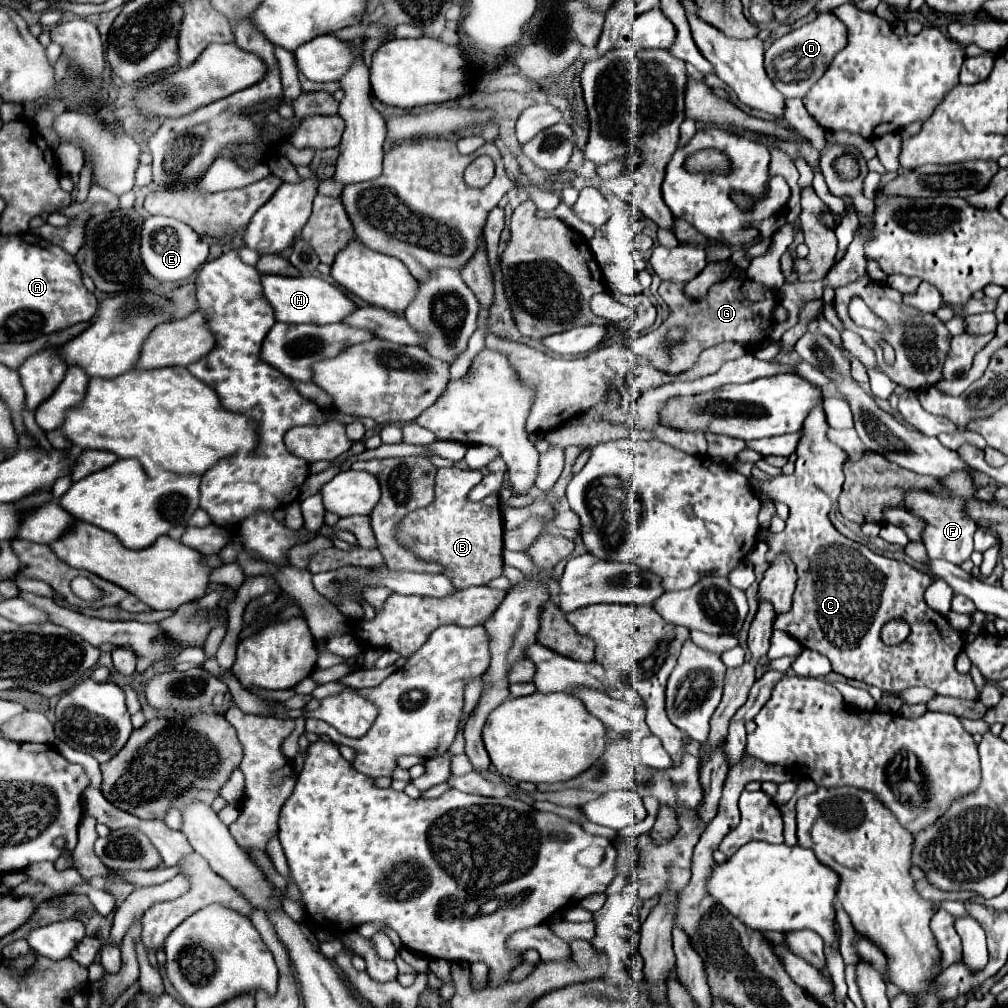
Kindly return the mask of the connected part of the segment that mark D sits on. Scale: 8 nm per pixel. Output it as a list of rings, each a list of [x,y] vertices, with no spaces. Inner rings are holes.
[[[817,15],[815,21],[805,23],[803,27],[791,31],[789,35],[777,39],[765,51],[765,71],[775,87],[783,93],[789,91],[789,97],[803,99],[805,93],[817,83],[817,79],[827,71],[831,59],[847,45],[847,29],[833,15]],[[787,79],[787,81],[783,81]]]

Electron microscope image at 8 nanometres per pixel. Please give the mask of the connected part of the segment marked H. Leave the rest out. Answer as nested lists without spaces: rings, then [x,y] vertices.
[[[261,275],[263,297],[273,307],[275,319],[281,323],[339,323],[347,313],[355,309],[355,303],[343,295],[335,285],[313,277],[313,275],[299,275],[299,277],[283,277],[283,275]]]

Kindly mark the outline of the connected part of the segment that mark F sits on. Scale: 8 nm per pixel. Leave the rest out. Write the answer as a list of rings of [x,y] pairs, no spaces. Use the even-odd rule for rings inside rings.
[[[953,471],[951,475],[941,479],[941,489],[947,491],[947,495],[939,495],[939,491],[907,491],[903,499],[903,507],[921,517],[925,521],[923,529],[923,543],[927,547],[927,553],[931,559],[945,559],[949,563],[963,563],[973,553],[973,533],[977,531],[977,523],[967,515],[965,507],[969,501],[975,499],[975,485],[971,475],[965,471]]]

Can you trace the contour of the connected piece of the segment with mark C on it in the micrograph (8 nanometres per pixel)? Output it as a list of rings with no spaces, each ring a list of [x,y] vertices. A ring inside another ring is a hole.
[[[817,407],[807,417],[807,423],[803,425],[803,439],[797,447],[797,461],[795,461],[795,473],[791,477],[775,477],[773,481],[767,481],[761,485],[761,491],[771,495],[775,501],[783,501],[789,505],[789,519],[787,527],[781,533],[767,533],[762,530],[758,535],[758,542],[769,545],[767,561],[773,561],[779,553],[789,553],[789,557],[797,565],[797,589],[793,593],[792,608],[789,612],[780,614],[775,619],[775,629],[781,629],[789,635],[793,635],[801,645],[807,649],[819,651],[825,655],[833,671],[847,677],[865,681],[869,685],[877,685],[883,691],[881,701],[877,701],[877,711],[891,711],[897,713],[903,707],[903,699],[899,697],[901,691],[917,685],[925,685],[937,695],[949,695],[959,699],[977,699],[977,689],[971,681],[971,675],[961,675],[955,669],[955,659],[965,647],[965,635],[963,631],[951,627],[947,617],[929,617],[929,605],[925,603],[923,593],[933,583],[931,573],[917,571],[915,567],[907,565],[905,561],[895,561],[881,557],[873,553],[869,547],[851,541],[843,537],[833,523],[829,521],[829,511],[835,505],[841,485],[843,485],[843,459],[847,459],[847,453],[835,447],[827,437],[827,421],[823,415],[823,407]],[[893,617],[901,617],[911,625],[911,635],[907,641],[895,647],[887,647],[881,643],[879,631],[883,623],[887,623]]]

